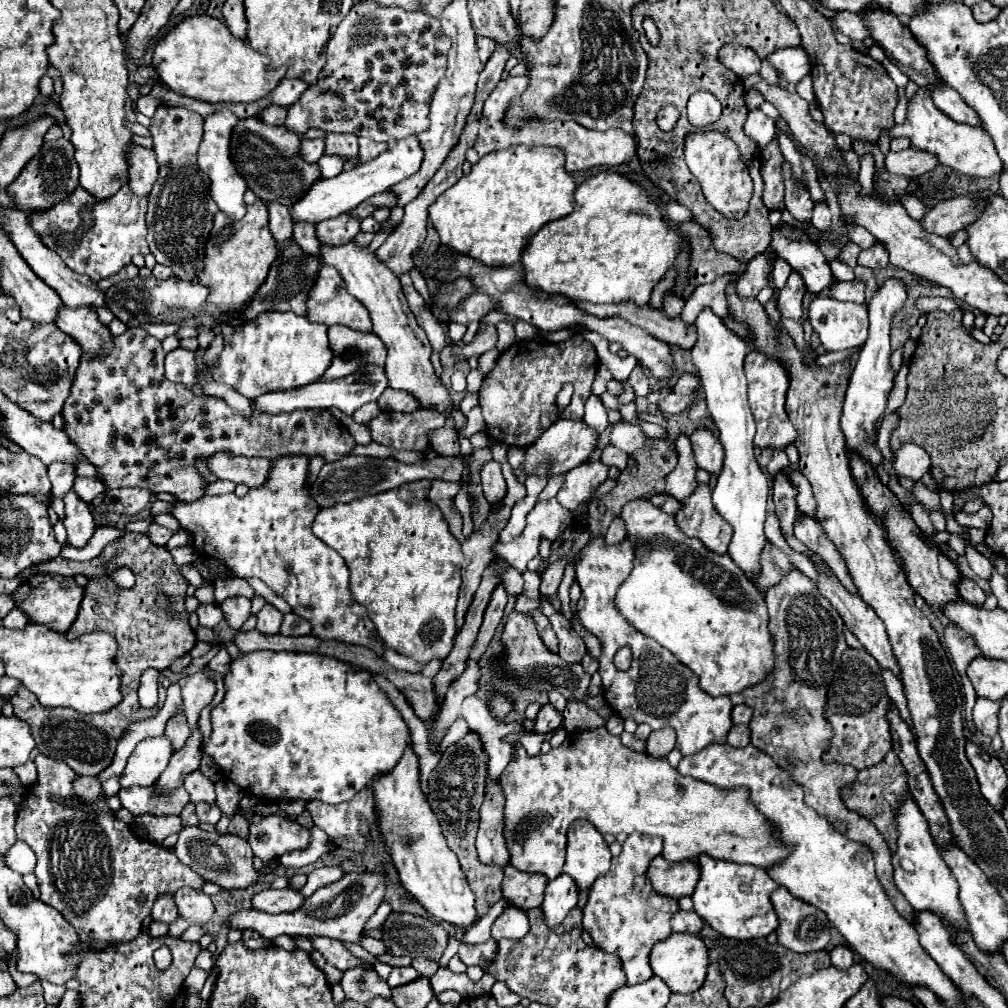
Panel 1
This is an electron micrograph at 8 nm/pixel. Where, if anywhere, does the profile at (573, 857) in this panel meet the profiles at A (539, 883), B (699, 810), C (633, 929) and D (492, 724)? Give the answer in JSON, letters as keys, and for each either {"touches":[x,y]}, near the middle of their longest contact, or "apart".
{"A":"apart","B":{"touches":[566,836]},"C":{"touches":[601,875]},"D":"apart"}

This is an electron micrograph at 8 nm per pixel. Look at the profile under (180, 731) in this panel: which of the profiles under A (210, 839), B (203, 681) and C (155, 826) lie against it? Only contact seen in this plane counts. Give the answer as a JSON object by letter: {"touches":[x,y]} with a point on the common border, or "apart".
{"A":"apart","B":{"touches":[185,718]},"C":"apart"}

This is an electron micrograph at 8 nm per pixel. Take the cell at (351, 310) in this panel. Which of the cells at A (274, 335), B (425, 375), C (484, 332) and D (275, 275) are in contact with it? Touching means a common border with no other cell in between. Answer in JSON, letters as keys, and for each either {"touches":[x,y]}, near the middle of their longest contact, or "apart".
{"A":{"touches":[316,322]},"B":{"touches":[349,292]},"C":"apart","D":{"touches":[313,281]}}

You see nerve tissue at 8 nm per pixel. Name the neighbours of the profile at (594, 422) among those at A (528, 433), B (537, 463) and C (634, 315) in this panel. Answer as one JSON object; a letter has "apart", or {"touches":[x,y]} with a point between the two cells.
{"A":{"touches":[584,406]},"B":{"touches":[590,428]},"C":"apart"}

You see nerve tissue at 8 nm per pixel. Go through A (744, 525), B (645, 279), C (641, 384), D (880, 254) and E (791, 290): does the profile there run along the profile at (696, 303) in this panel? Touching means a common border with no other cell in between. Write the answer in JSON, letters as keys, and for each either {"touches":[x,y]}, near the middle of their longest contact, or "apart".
{"A":{"touches":[711,309]},"B":"apart","C":"apart","D":"apart","E":"apart"}

